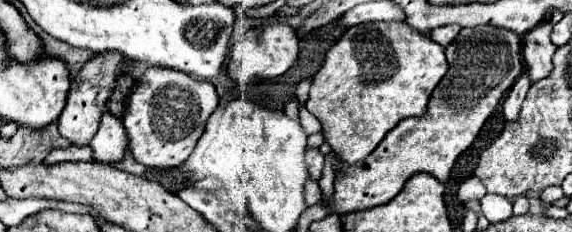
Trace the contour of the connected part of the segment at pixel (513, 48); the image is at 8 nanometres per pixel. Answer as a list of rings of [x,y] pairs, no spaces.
[[[475,26],[475,28],[463,28],[455,42],[445,48],[445,56],[449,62],[449,70],[445,78],[439,82],[437,90],[433,92],[427,112],[417,118],[407,118],[401,120],[373,150],[371,156],[365,158],[363,164],[347,164],[341,162],[341,172],[335,176],[335,194],[333,198],[325,204],[331,206],[337,214],[347,214],[355,210],[367,210],[375,208],[379,204],[387,204],[393,200],[403,184],[417,172],[427,172],[435,176],[439,182],[447,182],[453,164],[457,158],[473,144],[477,138],[479,130],[487,122],[487,118],[495,112],[499,100],[503,94],[515,84],[515,80],[523,74],[523,58],[521,58],[521,36],[511,34],[511,30],[503,30],[501,26]]]

